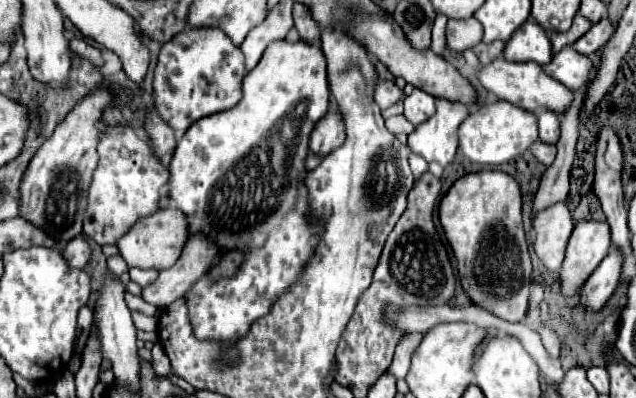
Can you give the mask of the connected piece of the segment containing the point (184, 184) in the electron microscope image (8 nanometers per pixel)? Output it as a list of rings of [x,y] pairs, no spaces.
[[[303,40],[271,42],[261,56],[261,62],[243,80],[243,98],[237,106],[201,118],[177,142],[173,160],[169,164],[169,196],[175,206],[183,210],[191,232],[205,232],[209,240],[225,250],[245,252],[245,262],[233,278],[211,282],[203,276],[187,298],[189,316],[195,336],[201,340],[229,342],[247,334],[249,326],[265,316],[273,302],[297,280],[297,274],[309,260],[319,240],[319,224],[309,224],[309,202],[303,176],[307,174],[303,162],[309,154],[309,134],[315,124],[327,114],[329,106],[327,66],[321,48]]]

